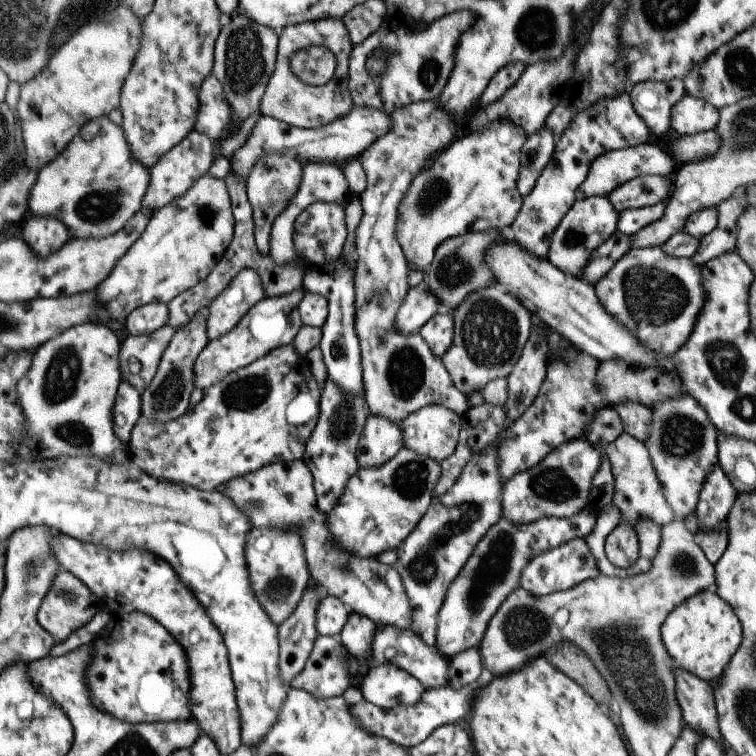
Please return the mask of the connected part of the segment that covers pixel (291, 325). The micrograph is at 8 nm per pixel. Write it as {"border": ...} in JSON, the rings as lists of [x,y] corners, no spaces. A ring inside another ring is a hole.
{"border":[[[300,288],[277,298],[263,297],[245,312],[235,328],[230,328],[227,334],[215,340],[208,340],[192,366],[194,388],[200,391],[211,388],[219,380],[225,379],[230,372],[251,364],[254,360],[272,351],[273,348],[289,344],[302,325],[298,312],[301,297]]]}

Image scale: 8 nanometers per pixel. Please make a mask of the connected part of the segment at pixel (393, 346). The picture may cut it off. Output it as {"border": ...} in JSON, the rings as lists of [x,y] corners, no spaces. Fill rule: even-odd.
{"border":[[[438,99],[416,102],[393,110],[389,113],[389,122],[391,122],[389,132],[385,136],[377,138],[369,148],[365,148],[365,152],[361,152],[356,158],[366,176],[365,188],[358,195],[362,211],[361,220],[355,228],[357,258],[353,274],[354,327],[360,346],[364,402],[367,403],[369,414],[393,421],[393,424],[399,424],[410,413],[427,404],[444,405],[451,412],[461,416],[470,407],[467,404],[467,397],[453,386],[441,359],[429,350],[427,343],[418,332],[403,336],[395,328],[395,314],[409,288],[407,263],[395,236],[395,220],[397,206],[413,177],[424,167],[425,162],[449,146],[462,130],[441,110]]]}

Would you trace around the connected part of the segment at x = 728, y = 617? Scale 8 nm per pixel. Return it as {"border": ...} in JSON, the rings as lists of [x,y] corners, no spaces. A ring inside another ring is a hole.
{"border":[[[714,589],[697,592],[673,608],[661,622],[659,634],[663,648],[674,661],[674,666],[683,668],[708,683],[723,672],[731,656],[739,648],[742,637],[739,619]]]}

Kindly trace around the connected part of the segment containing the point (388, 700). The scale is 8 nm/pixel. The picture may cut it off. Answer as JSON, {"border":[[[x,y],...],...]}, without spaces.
{"border":[[[392,664],[368,668],[357,686],[363,700],[381,709],[415,704],[424,690],[418,680]]]}

